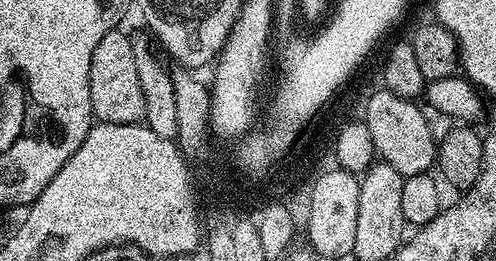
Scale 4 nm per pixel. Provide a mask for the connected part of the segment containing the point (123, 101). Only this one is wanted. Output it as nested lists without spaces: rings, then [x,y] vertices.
[[[120,28],[107,31],[91,54],[91,107],[101,123],[135,125],[145,116],[143,90],[139,87],[139,67],[135,67],[133,37]]]

